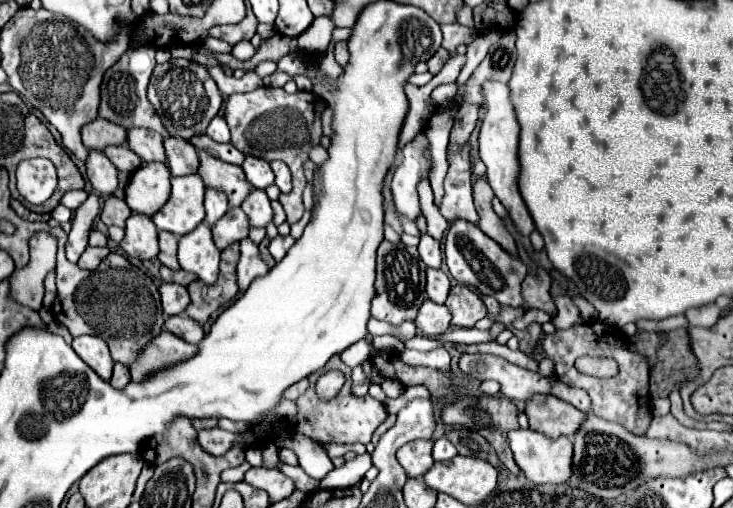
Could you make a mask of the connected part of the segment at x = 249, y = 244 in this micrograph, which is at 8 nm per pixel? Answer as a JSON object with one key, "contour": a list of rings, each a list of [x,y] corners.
{"contour":[[[243,238],[241,240],[241,258],[239,258],[239,264],[237,264],[239,290],[245,292],[257,276],[263,276],[267,272],[269,272],[269,266],[261,260],[257,244],[251,238]]]}

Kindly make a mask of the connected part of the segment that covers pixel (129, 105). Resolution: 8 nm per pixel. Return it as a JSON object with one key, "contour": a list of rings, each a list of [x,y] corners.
{"contour":[[[129,48],[103,76],[99,116],[123,128],[143,126],[163,136],[169,136],[167,130],[161,126],[161,120],[157,118],[151,102],[147,102],[147,84],[153,68],[155,68],[155,48]]]}

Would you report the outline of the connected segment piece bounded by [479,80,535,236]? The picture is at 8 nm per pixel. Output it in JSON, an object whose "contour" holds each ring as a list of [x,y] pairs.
{"contour":[[[485,80],[483,82],[483,110],[485,110],[485,116],[483,116],[483,122],[481,122],[481,128],[479,128],[479,156],[481,160],[485,162],[487,166],[487,180],[489,180],[489,186],[493,188],[495,196],[501,200],[501,204],[507,208],[511,220],[515,222],[517,230],[523,234],[523,236],[529,236],[533,230],[535,230],[535,224],[533,224],[533,218],[521,198],[521,192],[519,192],[519,154],[517,154],[517,148],[519,148],[519,122],[517,122],[517,116],[515,116],[515,110],[513,110],[513,104],[511,104],[511,98],[509,98],[509,86],[503,84],[503,82],[495,82],[495,80]]]}

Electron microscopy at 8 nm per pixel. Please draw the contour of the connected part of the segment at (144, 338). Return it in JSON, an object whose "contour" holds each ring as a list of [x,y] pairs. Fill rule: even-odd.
{"contour":[[[57,226],[57,228],[51,228],[51,234],[55,234],[58,240],[55,267],[57,296],[51,307],[57,322],[65,324],[71,336],[91,334],[91,336],[103,338],[115,362],[131,364],[137,352],[163,330],[165,320],[163,320],[157,286],[145,272],[141,272],[121,254],[117,254],[117,258],[115,254],[107,256],[95,272],[87,272],[65,258],[67,242],[65,230]],[[115,280],[117,280],[117,286],[115,286]]]}

